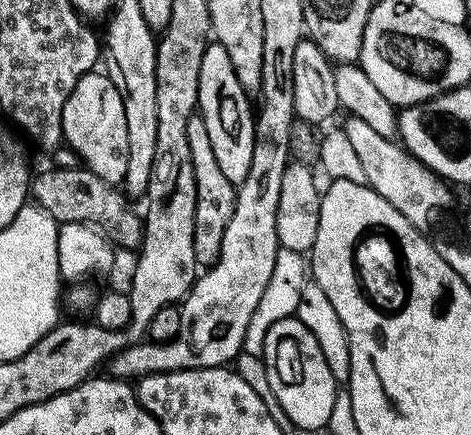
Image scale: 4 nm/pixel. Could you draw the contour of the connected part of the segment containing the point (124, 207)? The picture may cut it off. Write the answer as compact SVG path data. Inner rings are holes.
M83 168L59 169L44 170L37 178L35 175L31 179L30 194L35 205L48 213L57 224L66 222L95 224L106 231L107 237L117 247L125 246L126 249L135 251L144 237L144 227L141 215L139 213L136 215L128 207L129 199L113 183L94 176L94 172Z

